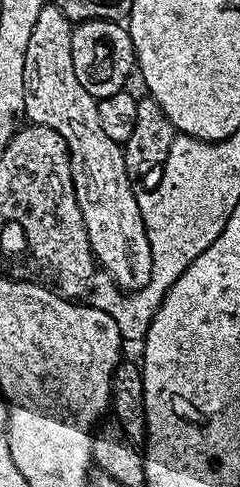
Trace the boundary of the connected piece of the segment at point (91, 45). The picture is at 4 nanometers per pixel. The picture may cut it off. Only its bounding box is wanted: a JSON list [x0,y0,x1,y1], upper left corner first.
[71,18,137,100]

